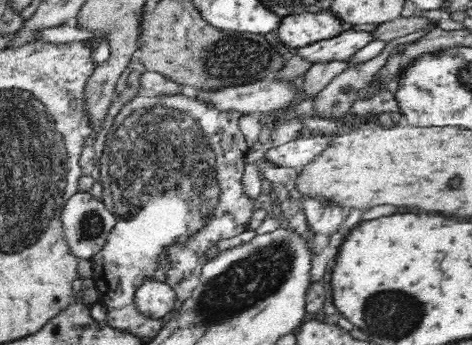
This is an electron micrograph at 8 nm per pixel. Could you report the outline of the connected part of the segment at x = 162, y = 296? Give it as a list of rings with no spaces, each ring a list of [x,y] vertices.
[[[144,277],[134,292],[137,310],[153,319],[174,313],[176,291],[156,277]]]

